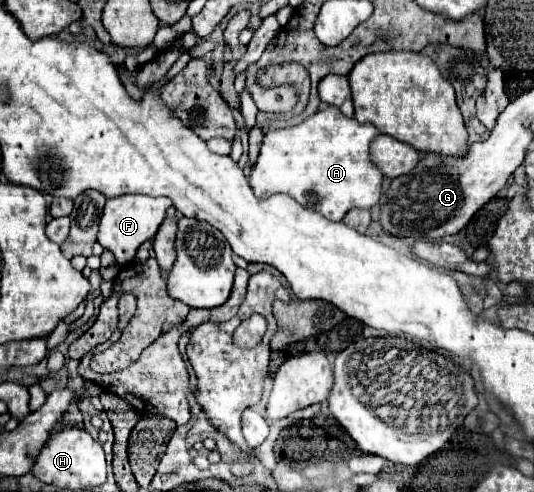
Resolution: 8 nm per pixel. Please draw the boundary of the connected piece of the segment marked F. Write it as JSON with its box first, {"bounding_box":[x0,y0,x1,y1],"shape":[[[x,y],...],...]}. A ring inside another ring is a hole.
{"bounding_box":[98,194,172,265],"shape":[[[126,194],[122,197],[114,197],[114,199],[108,199],[106,201],[106,207],[104,207],[104,213],[102,213],[102,219],[100,219],[100,229],[98,229],[98,243],[112,251],[116,261],[120,265],[128,265],[138,247],[152,239],[160,227],[160,223],[164,221],[166,217],[166,209],[172,205],[167,197],[152,197],[142,194]]]}

